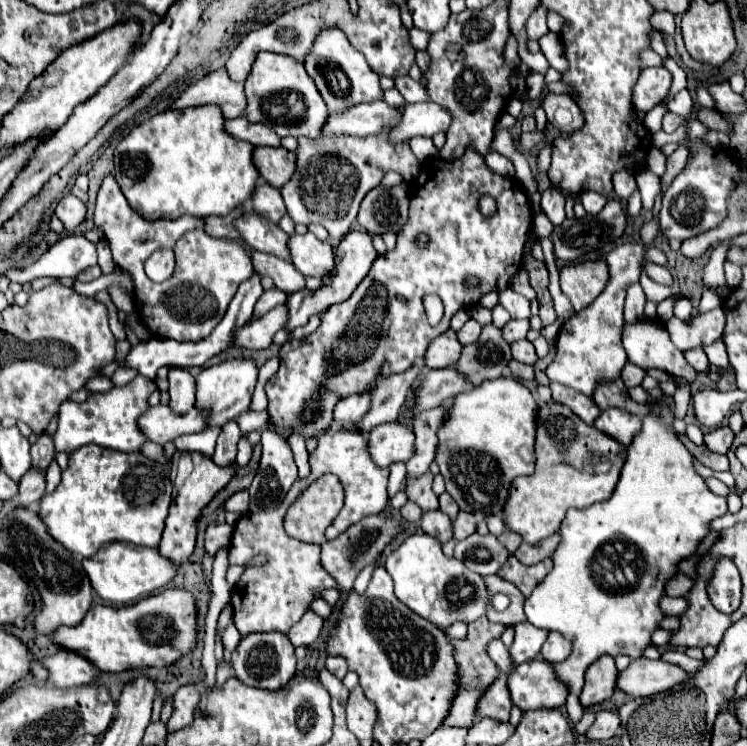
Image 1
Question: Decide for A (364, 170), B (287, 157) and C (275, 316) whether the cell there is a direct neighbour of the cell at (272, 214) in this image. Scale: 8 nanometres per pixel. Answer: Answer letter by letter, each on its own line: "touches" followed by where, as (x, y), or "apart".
A: touches (282, 200)
B: touches (268, 183)
C: apart

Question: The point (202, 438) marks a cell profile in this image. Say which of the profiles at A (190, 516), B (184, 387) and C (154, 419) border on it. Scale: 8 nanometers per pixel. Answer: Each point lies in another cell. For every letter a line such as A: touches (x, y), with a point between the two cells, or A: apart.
A: touches (201, 453)
B: apart
C: touches (190, 432)

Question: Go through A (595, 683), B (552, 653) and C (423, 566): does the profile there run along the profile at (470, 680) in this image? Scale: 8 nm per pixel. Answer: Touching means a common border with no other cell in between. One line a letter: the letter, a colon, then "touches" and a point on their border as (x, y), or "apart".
A: apart
B: apart
C: touches (476, 619)

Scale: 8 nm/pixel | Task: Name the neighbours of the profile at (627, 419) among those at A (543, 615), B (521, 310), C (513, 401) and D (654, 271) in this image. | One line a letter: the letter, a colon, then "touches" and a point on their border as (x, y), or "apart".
A: touches (636, 432)
B: apart
C: apart
D: apart

